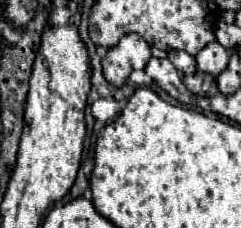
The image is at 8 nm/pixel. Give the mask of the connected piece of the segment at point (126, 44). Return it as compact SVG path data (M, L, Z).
M127 34L121 42L107 50L103 58L103 74L107 82L121 88L133 70L143 70L151 58L149 44L139 34Z

